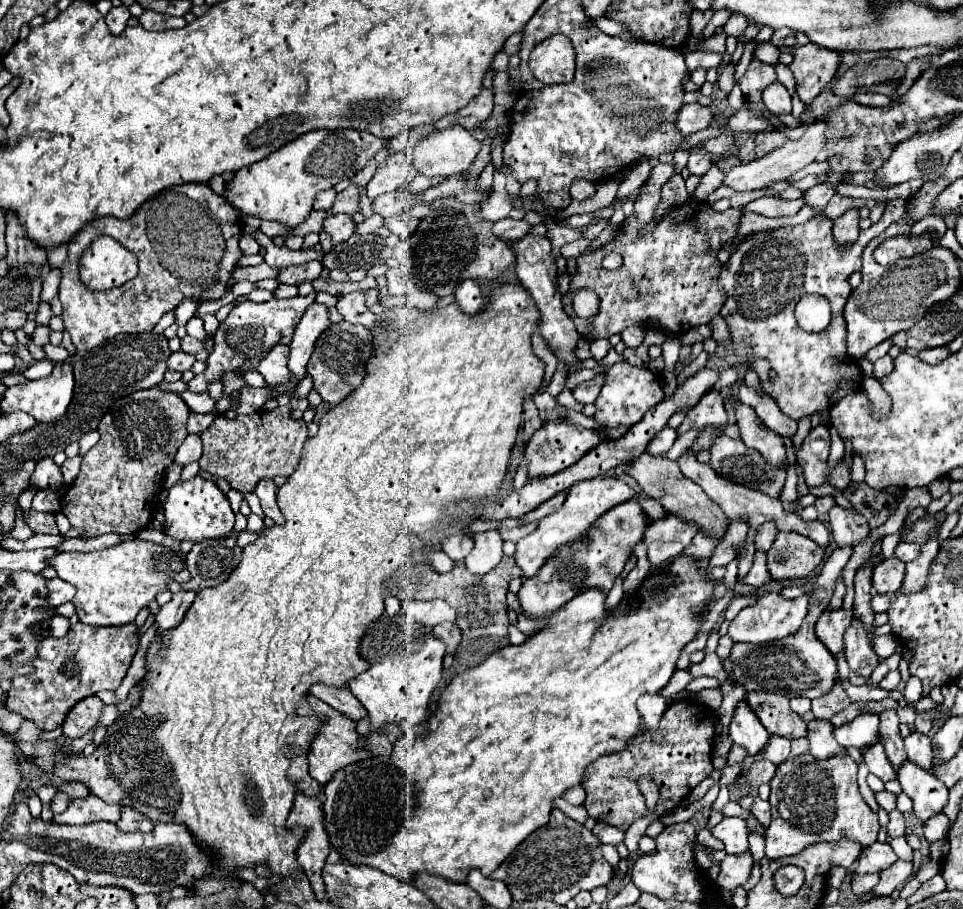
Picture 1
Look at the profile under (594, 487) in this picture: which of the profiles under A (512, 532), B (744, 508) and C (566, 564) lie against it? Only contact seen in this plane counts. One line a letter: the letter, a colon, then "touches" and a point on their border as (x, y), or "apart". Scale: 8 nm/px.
A: touches (528, 534)
B: apart
C: touches (577, 537)

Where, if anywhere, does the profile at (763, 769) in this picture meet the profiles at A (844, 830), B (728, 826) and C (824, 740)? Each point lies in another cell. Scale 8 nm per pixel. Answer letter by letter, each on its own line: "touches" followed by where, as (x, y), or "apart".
A: touches (774, 774)
B: apart
C: apart

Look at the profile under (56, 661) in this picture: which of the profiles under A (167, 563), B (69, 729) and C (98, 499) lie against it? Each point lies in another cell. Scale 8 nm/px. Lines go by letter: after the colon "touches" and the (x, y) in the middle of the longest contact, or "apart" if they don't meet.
A: touches (106, 625)
B: touches (75, 705)
C: apart

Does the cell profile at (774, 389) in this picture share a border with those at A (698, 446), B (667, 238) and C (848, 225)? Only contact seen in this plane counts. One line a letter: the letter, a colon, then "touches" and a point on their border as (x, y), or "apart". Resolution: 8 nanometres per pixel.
A: apart
B: touches (721, 288)
C: touches (835, 241)

